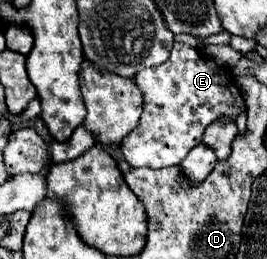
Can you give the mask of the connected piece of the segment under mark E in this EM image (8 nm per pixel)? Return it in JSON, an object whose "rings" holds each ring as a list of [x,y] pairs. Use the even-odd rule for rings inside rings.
{"rings":[[[175,42],[167,62],[137,72],[137,86],[141,88],[143,98],[145,98],[143,114],[141,114],[139,126],[133,132],[129,132],[129,136],[125,136],[125,140],[121,142],[121,152],[133,168],[135,166],[167,168],[167,166],[179,164],[189,154],[189,150],[201,142],[201,136],[211,122],[215,122],[217,118],[223,118],[223,116],[237,118],[245,110],[245,100],[243,100],[239,88],[233,84],[231,72],[227,68],[217,66],[213,60],[199,56],[199,50],[193,46],[187,46],[187,44]]]}

